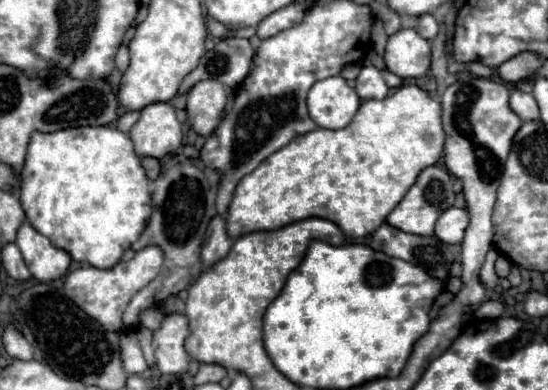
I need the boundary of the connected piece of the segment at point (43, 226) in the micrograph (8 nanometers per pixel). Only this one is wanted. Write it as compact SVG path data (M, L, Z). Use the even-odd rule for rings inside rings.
M74 127L74 129L62 129L56 133L34 133L32 141L28 145L28 155L26 155L26 163L22 169L22 183L20 183L20 203L22 209L26 213L26 219L34 225L34 229L38 229L42 235L46 235L54 247L64 249L74 261L78 263L90 263L92 267L98 269L110 269L114 267L126 249L130 249L130 245L142 235L150 213L152 213L152 199L150 199L150 179L146 177L144 167L140 165L138 155L134 153L134 145L130 141L130 137L118 129L112 127Z

